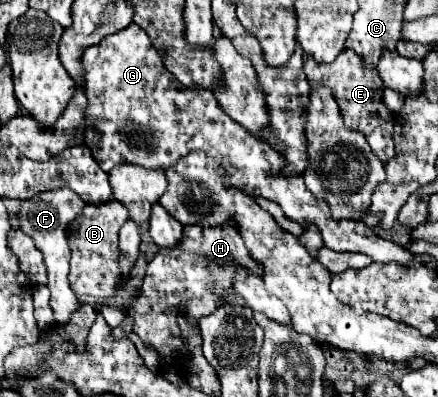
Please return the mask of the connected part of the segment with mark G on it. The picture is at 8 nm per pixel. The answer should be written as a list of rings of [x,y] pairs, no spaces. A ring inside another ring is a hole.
[[[129,24],[121,32],[103,38],[101,44],[89,46],[83,54],[83,68],[85,68],[85,90],[87,90],[85,120],[87,122],[105,120],[105,124],[87,124],[85,144],[91,148],[95,160],[101,164],[101,168],[105,172],[109,172],[119,162],[131,162],[131,164],[139,164],[145,168],[159,168],[159,166],[169,168],[189,150],[193,150],[193,148],[205,150],[211,158],[215,158],[219,164],[225,166],[227,174],[231,176],[231,184],[235,188],[239,188],[241,192],[245,192],[249,196],[263,196],[267,200],[277,202],[283,208],[283,212],[287,214],[287,218],[291,218],[303,226],[315,224],[321,230],[321,236],[323,236],[323,242],[327,248],[333,248],[337,252],[361,252],[361,254],[371,256],[375,262],[383,262],[383,264],[387,264],[387,262],[411,264],[413,262],[413,258],[415,258],[413,252],[409,252],[407,248],[403,248],[391,240],[381,238],[379,234],[371,232],[363,222],[333,220],[327,202],[317,200],[305,188],[301,176],[299,178],[279,176],[279,170],[283,166],[281,154],[267,142],[251,136],[249,130],[243,130],[239,126],[239,122],[231,120],[225,114],[225,110],[217,104],[211,90],[179,86],[179,82],[175,82],[175,78],[171,78],[171,72],[165,70],[163,60],[159,58],[159,52],[155,50],[155,46],[151,44],[149,36],[145,34],[145,30],[141,26]],[[267,174],[273,174],[273,178],[269,180]]]

